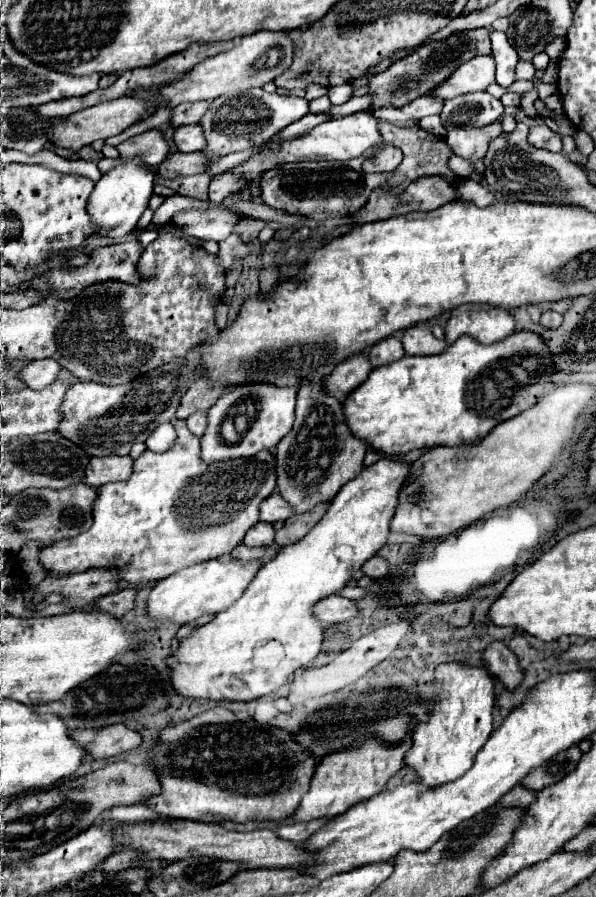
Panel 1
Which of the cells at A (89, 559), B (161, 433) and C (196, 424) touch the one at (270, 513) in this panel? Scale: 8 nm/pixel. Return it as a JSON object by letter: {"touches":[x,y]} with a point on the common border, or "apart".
{"A":{"touches":[261,502]},"B":"apart","C":"apart"}

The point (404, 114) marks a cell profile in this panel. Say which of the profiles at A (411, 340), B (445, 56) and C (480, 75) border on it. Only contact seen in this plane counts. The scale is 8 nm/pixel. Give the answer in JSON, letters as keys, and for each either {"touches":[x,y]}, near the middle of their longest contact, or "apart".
{"A":"apart","B":{"touches":[398,107]},"C":{"touches":[435,98]}}

